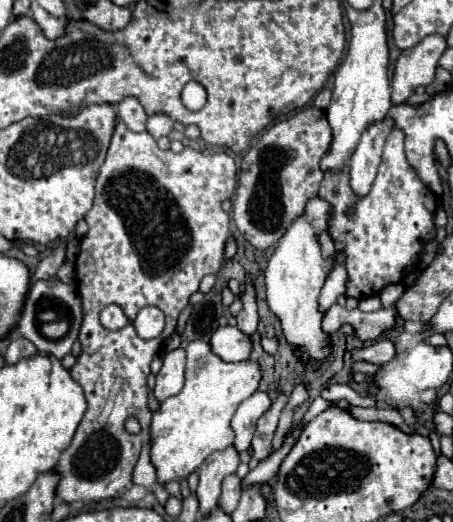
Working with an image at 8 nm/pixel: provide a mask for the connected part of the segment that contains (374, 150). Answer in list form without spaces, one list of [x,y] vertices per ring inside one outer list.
[[[384,117],[384,121],[374,121],[362,133],[360,145],[350,159],[350,185],[356,195],[366,195],[370,191],[376,177],[376,169],[380,165],[384,141],[394,127],[396,125],[392,125],[392,121]]]

